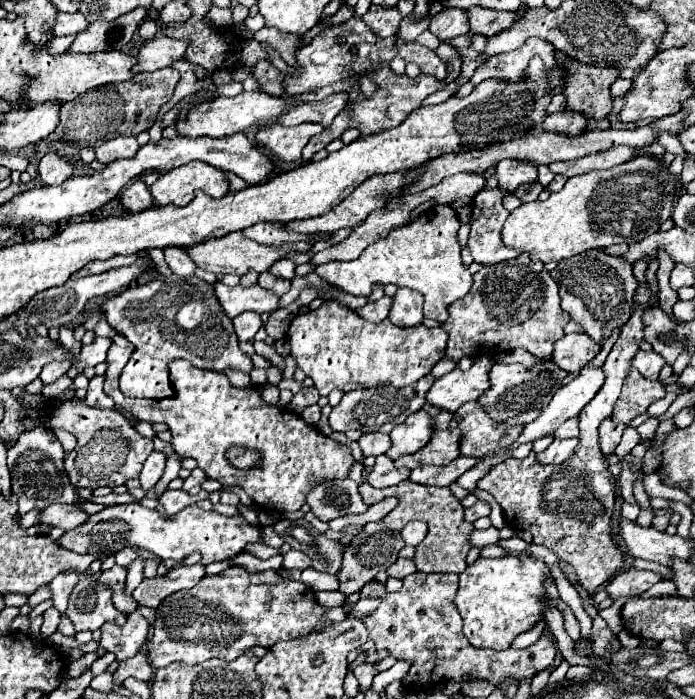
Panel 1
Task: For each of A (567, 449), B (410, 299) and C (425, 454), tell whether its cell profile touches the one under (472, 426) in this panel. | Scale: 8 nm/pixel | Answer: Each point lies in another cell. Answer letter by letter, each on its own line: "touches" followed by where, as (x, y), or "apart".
A: apart
B: apart
C: touches (462, 437)

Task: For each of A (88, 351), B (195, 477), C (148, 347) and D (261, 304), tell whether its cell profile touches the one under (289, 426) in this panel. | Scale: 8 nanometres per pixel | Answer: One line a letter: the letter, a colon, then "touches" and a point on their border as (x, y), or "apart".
A: touches (108, 350)
B: touches (203, 471)
C: touches (169, 373)
D: apart

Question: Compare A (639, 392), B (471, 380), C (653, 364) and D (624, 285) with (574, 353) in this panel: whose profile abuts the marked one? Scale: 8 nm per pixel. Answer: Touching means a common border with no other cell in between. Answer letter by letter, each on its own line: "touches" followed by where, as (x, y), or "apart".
A: apart
B: apart
C: apart
D: touches (591, 337)

